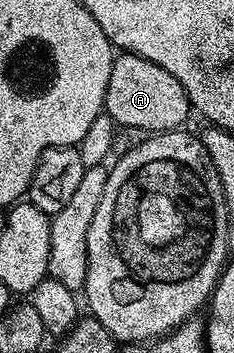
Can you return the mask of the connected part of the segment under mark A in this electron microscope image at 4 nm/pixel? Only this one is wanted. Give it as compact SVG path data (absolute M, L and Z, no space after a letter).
M121 52L113 58L104 111L115 125L139 126L147 134L160 134L180 129L191 116L191 105L179 78L171 78L163 66L155 66L147 58Z

